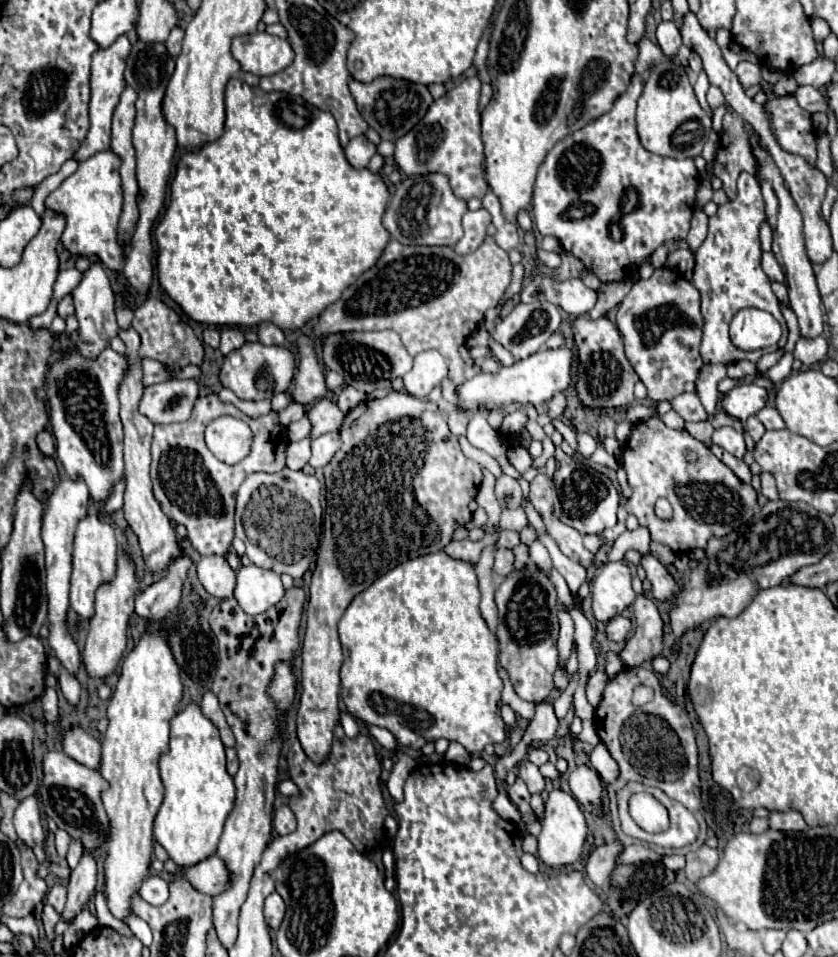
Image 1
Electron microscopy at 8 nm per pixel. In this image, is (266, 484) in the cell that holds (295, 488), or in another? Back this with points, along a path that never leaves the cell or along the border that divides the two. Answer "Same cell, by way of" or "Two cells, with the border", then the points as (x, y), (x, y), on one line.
Same cell, by way of (277, 480)

